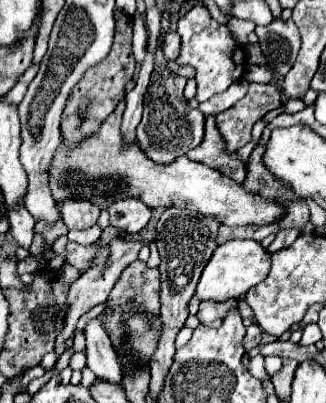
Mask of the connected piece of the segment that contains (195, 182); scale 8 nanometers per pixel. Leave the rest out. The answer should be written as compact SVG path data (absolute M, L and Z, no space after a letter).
M125 101L101 123L97 133L85 137L83 141L69 147L69 141L61 137L61 145L53 155L49 167L49 189L57 203L67 201L69 197L85 197L93 201L101 211L107 209L113 201L121 199L141 199L147 207L187 207L201 215L219 219L229 227L249 225L249 223L271 223L283 215L283 209L275 201L267 201L249 193L241 183L231 181L229 177L217 173L215 169L189 161L187 157L177 157L169 165L157 165L149 161L137 143L125 145L121 137L121 117L125 111Z

